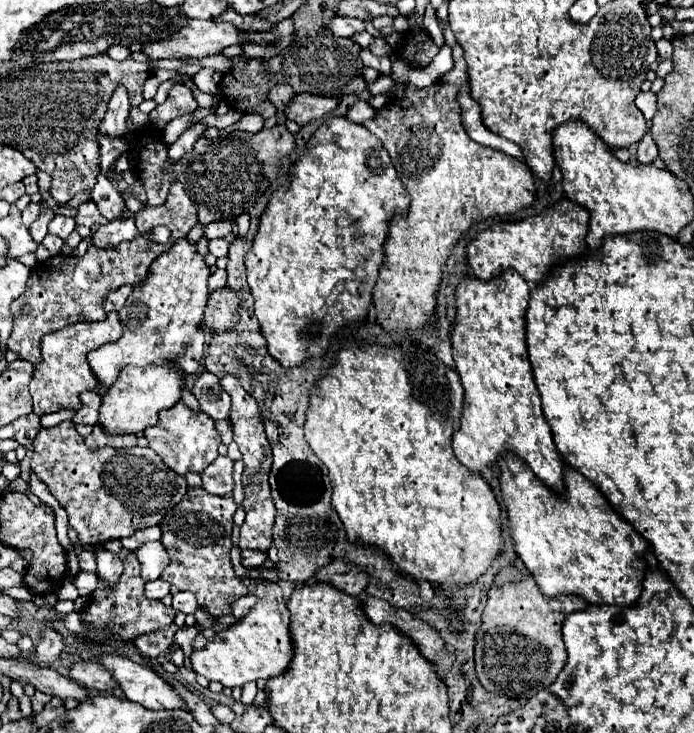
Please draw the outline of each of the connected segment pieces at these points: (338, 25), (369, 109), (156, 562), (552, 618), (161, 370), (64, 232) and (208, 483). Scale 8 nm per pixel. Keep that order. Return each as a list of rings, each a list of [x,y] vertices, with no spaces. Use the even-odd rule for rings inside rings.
[[[337,16],[331,22],[333,34],[337,34],[337,36],[349,36],[349,38],[355,36],[355,34],[359,34],[359,32],[363,32],[365,26],[367,26],[367,22],[355,20],[355,18],[345,18],[345,16]]]
[[[357,102],[355,106],[351,106],[351,110],[347,114],[347,118],[351,122],[355,122],[355,124],[363,124],[363,122],[371,120],[373,116],[375,116],[375,108],[371,104],[367,104],[367,102]]]
[[[147,542],[137,550],[137,560],[141,562],[141,578],[145,582],[153,582],[169,564],[169,556],[161,542]]]
[[[515,566],[503,568],[489,588],[483,624],[477,632],[475,672],[481,686],[487,692],[515,700],[531,698],[541,688],[551,686],[567,662],[561,636],[563,620],[585,608],[587,602],[573,598],[573,594],[569,594],[569,598],[545,598],[527,570],[519,572]]]
[[[125,366],[119,374],[119,378],[115,380],[115,384],[107,390],[107,394],[103,396],[105,402],[101,404],[101,426],[105,430],[109,430],[111,434],[121,434],[121,432],[141,432],[145,430],[147,426],[153,426],[157,424],[157,416],[161,410],[165,408],[171,408],[175,406],[179,400],[181,400],[181,392],[185,388],[185,374],[179,366],[145,366],[145,368],[139,368],[139,366]]]
[[[55,216],[49,224],[49,232],[67,240],[67,236],[75,230],[75,220],[73,218],[67,218],[67,216]]]
[[[219,456],[215,462],[211,462],[203,472],[203,488],[209,494],[225,496],[233,492],[233,460],[229,456]]]

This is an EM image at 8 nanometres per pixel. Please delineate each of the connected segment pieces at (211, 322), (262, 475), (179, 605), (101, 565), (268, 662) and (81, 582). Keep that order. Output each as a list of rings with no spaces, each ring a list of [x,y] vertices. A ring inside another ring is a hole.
[[[229,286],[217,288],[209,296],[209,304],[205,308],[201,328],[211,330],[215,334],[233,330],[241,318],[241,298],[237,290],[231,290]]]
[[[225,376],[221,378],[221,386],[223,390],[231,396],[231,416],[229,422],[233,426],[233,440],[237,442],[241,454],[243,454],[243,462],[245,462],[245,470],[241,476],[243,488],[245,488],[245,522],[241,526],[241,538],[239,538],[239,548],[251,548],[251,550],[259,550],[259,552],[267,552],[273,544],[273,522],[275,522],[275,504],[271,498],[271,490],[269,490],[269,470],[271,470],[271,446],[267,442],[265,430],[263,430],[263,420],[257,408],[257,402],[243,390],[243,386],[239,384],[239,380],[235,376]]]
[[[177,592],[173,594],[173,604],[171,604],[175,610],[181,610],[185,614],[193,614],[197,610],[197,598],[191,594],[191,592]]]
[[[109,550],[97,552],[97,574],[109,588],[115,588],[121,574],[123,574],[121,558],[115,552],[109,552]]]
[[[261,580],[255,588],[257,604],[241,620],[231,624],[227,630],[215,634],[201,650],[193,650],[193,670],[207,680],[217,680],[223,686],[243,686],[249,680],[273,678],[281,674],[291,660],[291,638],[289,638],[289,612],[283,600],[283,592],[277,584]]]
[[[79,572],[75,578],[79,596],[85,596],[85,598],[89,598],[97,590],[97,584],[99,584],[99,578],[95,572]]]

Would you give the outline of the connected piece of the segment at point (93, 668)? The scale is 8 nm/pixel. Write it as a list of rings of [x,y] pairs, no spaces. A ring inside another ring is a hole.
[[[93,662],[73,664],[69,668],[69,678],[73,682],[79,682],[83,688],[87,688],[93,694],[97,694],[97,692],[111,692],[117,686],[117,682],[111,678],[111,674],[101,670],[101,666],[93,664]]]

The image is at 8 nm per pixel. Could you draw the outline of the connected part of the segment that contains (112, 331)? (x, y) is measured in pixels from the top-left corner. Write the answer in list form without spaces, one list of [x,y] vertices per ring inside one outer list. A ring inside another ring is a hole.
[[[109,312],[103,322],[81,322],[65,326],[59,332],[49,332],[41,342],[41,364],[35,366],[33,380],[31,380],[31,396],[33,396],[33,412],[35,414],[49,414],[63,408],[81,408],[79,394],[85,390],[97,390],[99,380],[93,374],[87,354],[107,342],[115,342],[121,338],[123,328],[117,312]]]

